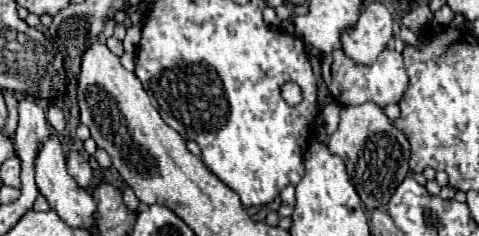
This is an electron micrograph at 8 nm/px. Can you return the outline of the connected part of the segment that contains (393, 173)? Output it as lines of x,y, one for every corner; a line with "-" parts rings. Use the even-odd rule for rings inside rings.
374,103
342,107
340,125
330,135
328,149
330,149
330,153
342,157
348,177
350,177
352,185
356,187
362,203
368,209
384,207
390,201
390,197
394,195
396,187
410,173
410,167
408,167
410,143
408,143
408,139
386,117
386,113

